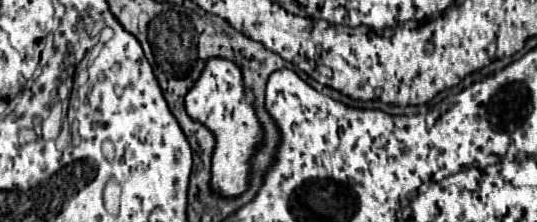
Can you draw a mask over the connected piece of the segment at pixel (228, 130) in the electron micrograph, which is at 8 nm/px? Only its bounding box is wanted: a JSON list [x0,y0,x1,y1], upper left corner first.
[186,58,262,196]

